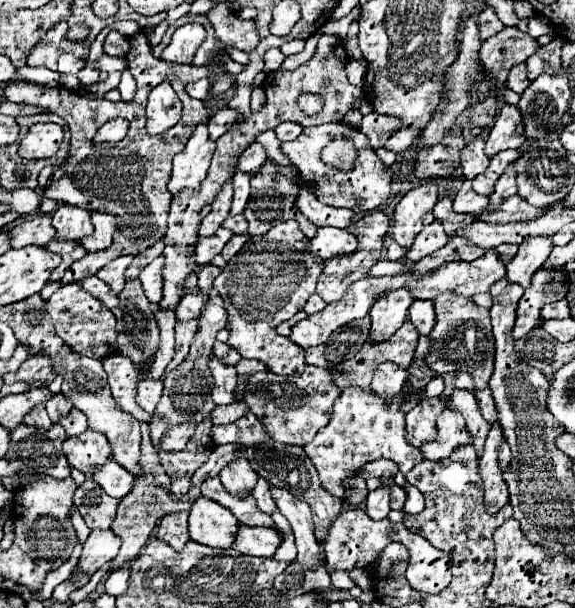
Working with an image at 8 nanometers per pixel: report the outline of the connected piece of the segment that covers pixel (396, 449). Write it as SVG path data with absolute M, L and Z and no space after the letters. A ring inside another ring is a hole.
M412 359L412 365L408 371L410 371L410 377L406 385L402 387L400 395L396 395L396 399L390 405L384 399L380 399L380 395L376 395L374 391L364 391L358 387L350 387L342 391L340 399L336 399L334 403L330 423L322 427L308 445L304 445L304 451L314 463L314 467L318 469L320 479L352 477L360 471L362 465L376 461L380 457L388 457L396 461L404 475L416 463L422 461L420 449L406 443L406 421L404 421L404 413L400 411L400 403L404 403L404 395L412 395L412 391L424 389L430 383L430 379L438 377L438 373L434 373L422 359Z

